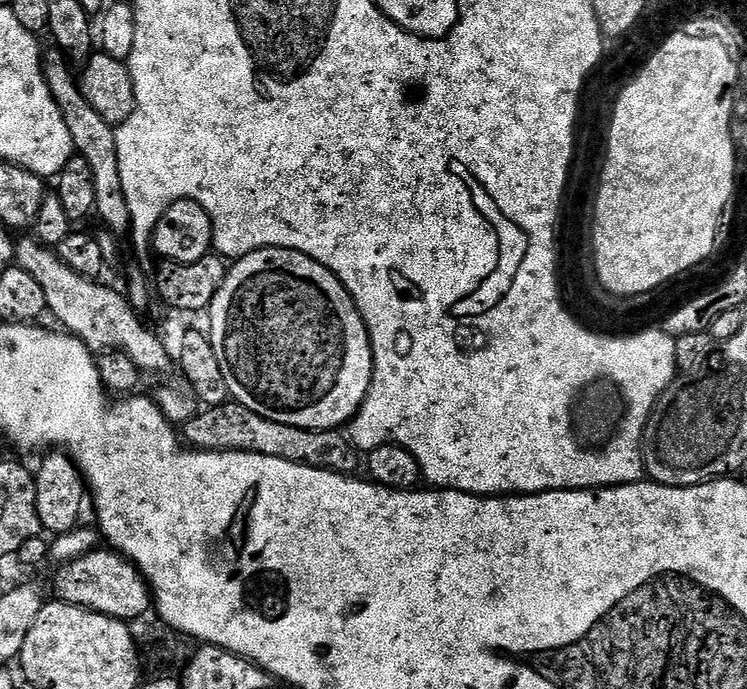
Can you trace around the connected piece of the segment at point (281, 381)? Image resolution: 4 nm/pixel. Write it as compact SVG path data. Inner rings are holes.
M260 248L256 252L240 257L227 269L218 294L214 294L212 305L206 310L207 316L206 332L221 364L222 375L226 378L228 395L235 403L254 410L254 414L262 414L262 418L270 418L274 422L286 422L286 426L298 426L319 432L330 432L347 425L362 406L372 381L372 343L362 314L353 302L352 295L346 290L346 286L342 286L336 275L326 270L326 266L314 262L314 258L289 248Z

